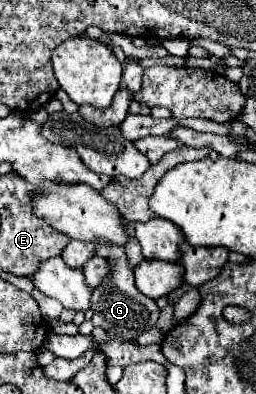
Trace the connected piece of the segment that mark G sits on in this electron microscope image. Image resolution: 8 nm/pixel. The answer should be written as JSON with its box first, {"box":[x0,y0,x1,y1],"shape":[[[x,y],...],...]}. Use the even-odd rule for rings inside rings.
{"box":[91,245,161,341],"shape":[[[97,245],[95,255],[109,263],[107,277],[93,289],[91,295],[91,309],[93,309],[93,325],[103,327],[111,337],[135,341],[143,331],[155,327],[161,309],[157,303],[143,293],[137,291],[133,283],[133,271],[129,269],[129,257],[123,245]]]}

